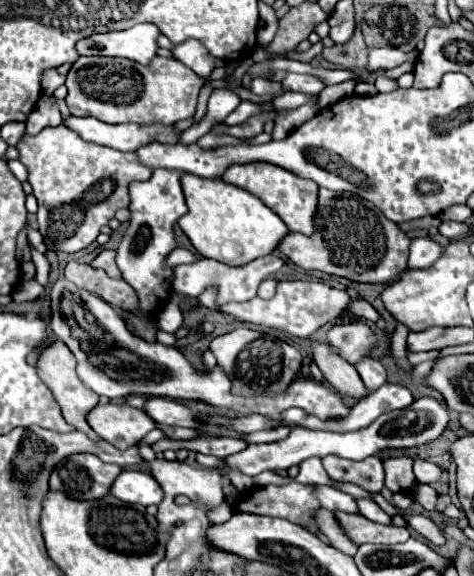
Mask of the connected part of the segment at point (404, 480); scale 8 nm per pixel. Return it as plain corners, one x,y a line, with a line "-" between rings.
398,456
398,458
386,458
384,462
386,470
386,486
392,492
406,492
414,484
414,472
412,472
412,458

